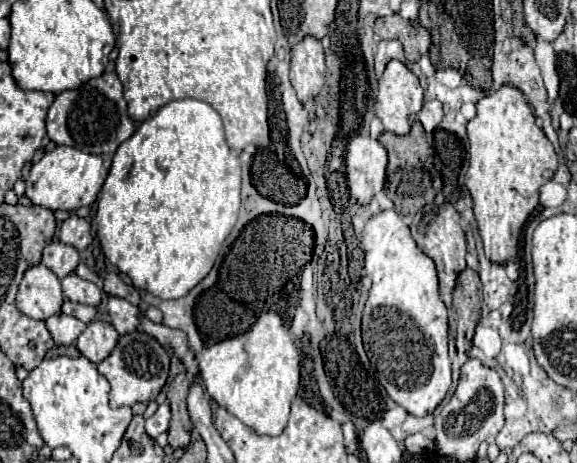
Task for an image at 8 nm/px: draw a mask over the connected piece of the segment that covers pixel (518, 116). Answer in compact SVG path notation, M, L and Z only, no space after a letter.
M502 86L498 92L482 98L478 104L478 114L468 122L468 138L470 138L470 168L466 174L466 186L474 200L474 216L478 222L478 232L484 244L486 258L490 262L502 262L516 258L518 242L526 220L532 210L538 206L538 188L548 182L558 166L558 158L554 146L544 136L544 132L534 124L532 108L522 98L522 92L512 86Z

